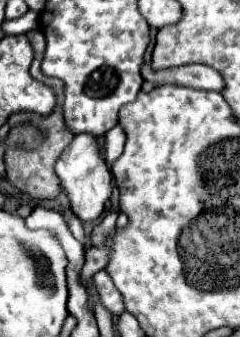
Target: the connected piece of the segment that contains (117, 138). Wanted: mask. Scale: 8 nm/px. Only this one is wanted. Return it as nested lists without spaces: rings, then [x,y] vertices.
[[[112,128],[108,134],[104,134],[104,158],[108,164],[112,164],[124,150],[124,130],[122,128]]]

